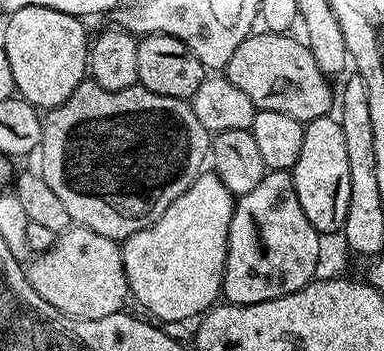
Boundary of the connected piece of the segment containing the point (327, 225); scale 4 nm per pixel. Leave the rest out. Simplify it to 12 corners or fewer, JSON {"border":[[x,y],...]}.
{"border":[[337,117],[305,123],[296,196],[319,235],[348,216],[348,148]]}

